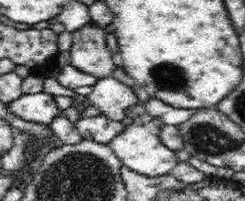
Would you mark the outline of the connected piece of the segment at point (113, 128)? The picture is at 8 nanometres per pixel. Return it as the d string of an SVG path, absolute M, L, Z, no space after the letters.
M101 114L83 117L75 122L75 129L83 135L83 138L104 145L109 145L113 138L125 130L126 126Z

